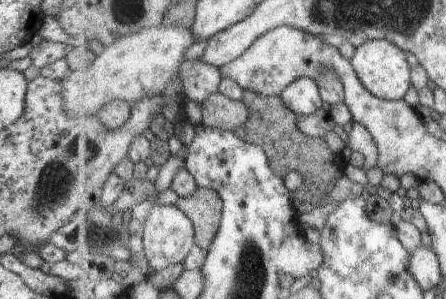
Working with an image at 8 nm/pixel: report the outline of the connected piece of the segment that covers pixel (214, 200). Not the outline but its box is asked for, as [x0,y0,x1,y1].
[177,187,225,250]

